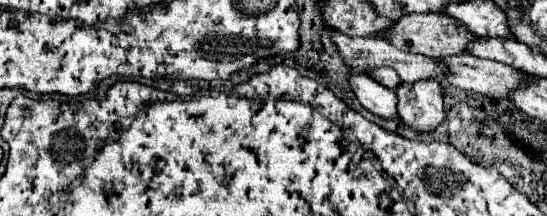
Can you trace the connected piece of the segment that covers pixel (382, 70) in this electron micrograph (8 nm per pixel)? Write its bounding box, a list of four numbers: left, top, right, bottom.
[364,67,402,89]

